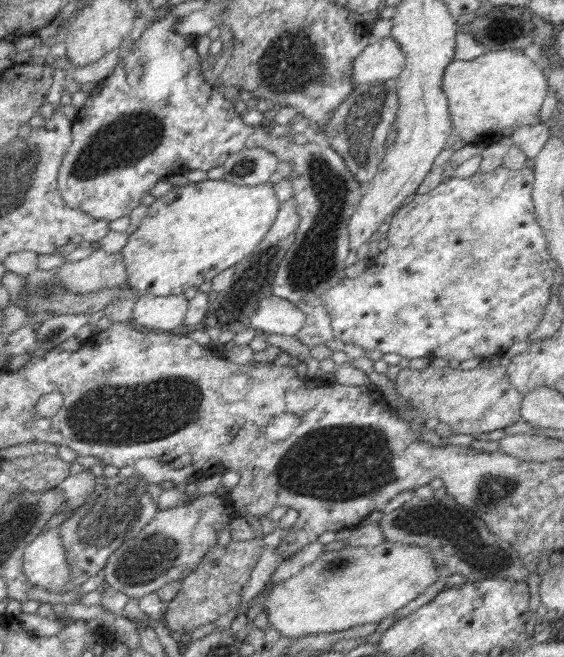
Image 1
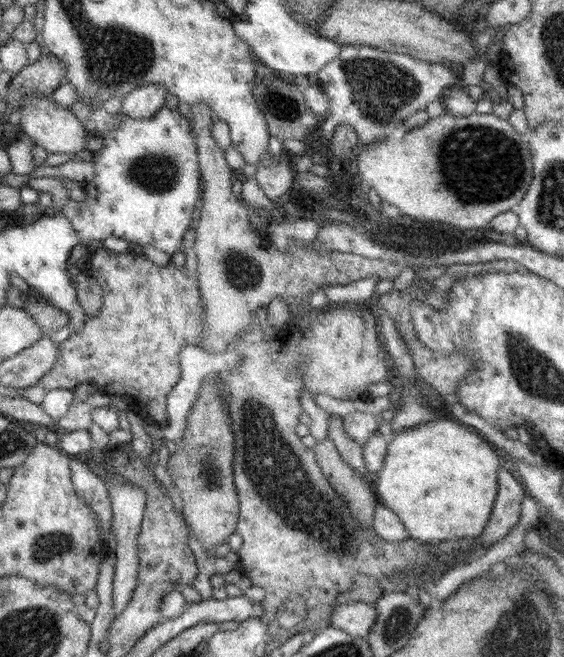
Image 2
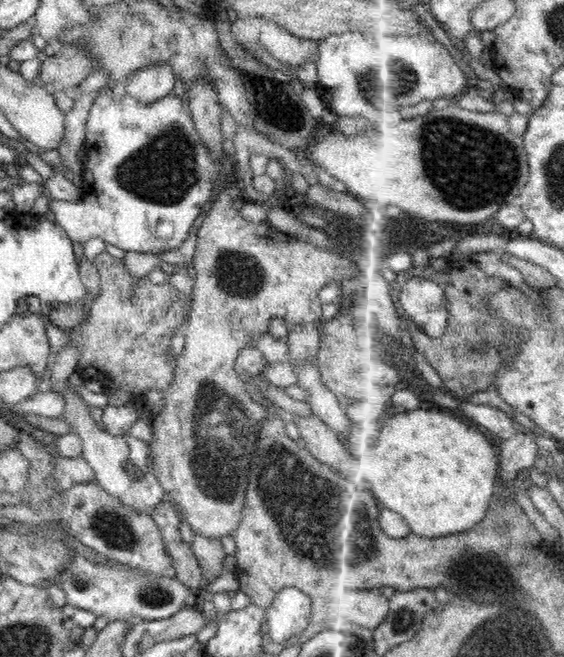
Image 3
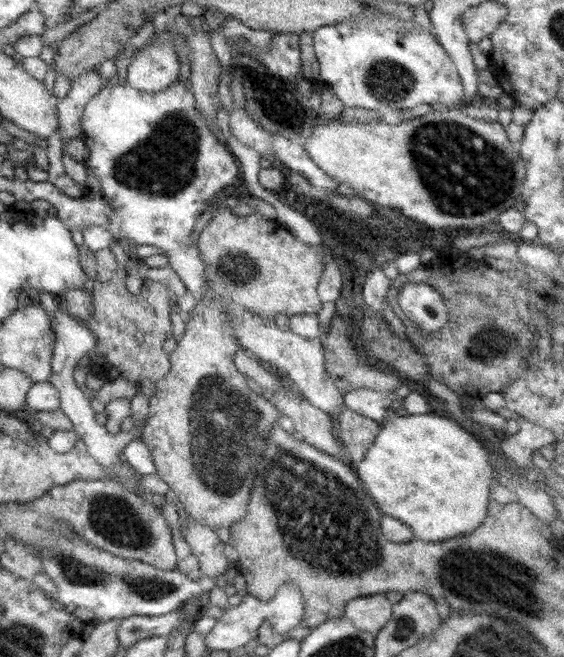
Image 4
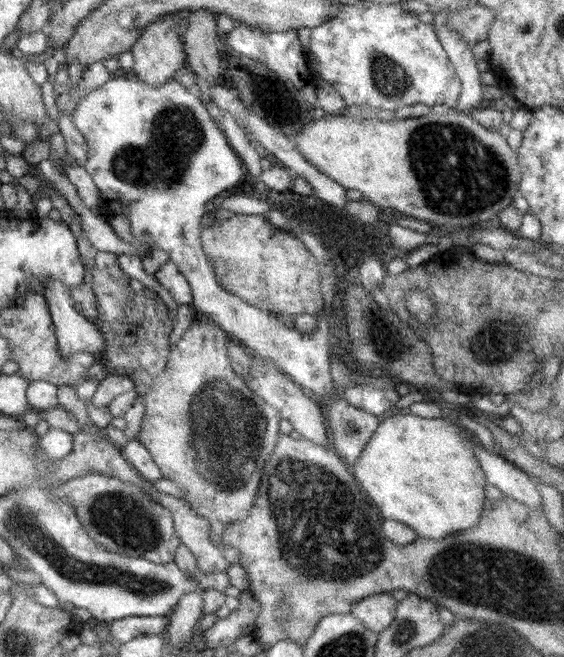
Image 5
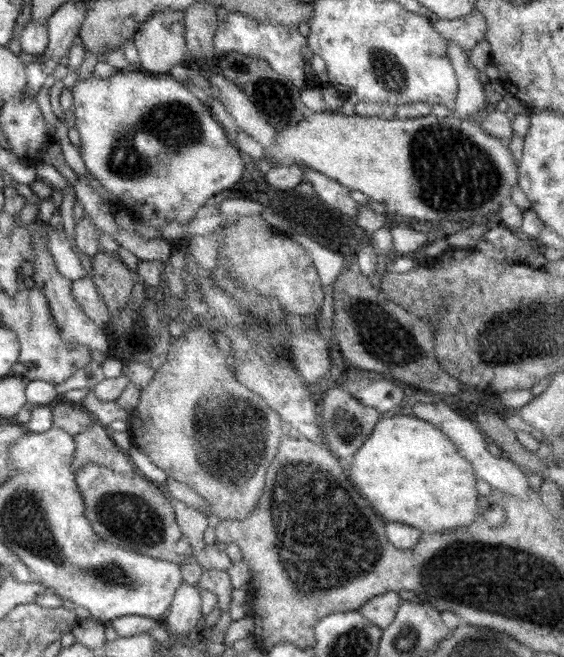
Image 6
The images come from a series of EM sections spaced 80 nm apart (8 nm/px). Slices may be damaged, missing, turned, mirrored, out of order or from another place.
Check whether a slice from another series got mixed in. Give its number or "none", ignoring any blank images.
1

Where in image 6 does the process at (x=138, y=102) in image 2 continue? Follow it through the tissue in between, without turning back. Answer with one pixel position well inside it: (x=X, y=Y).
(x=161, y=44)

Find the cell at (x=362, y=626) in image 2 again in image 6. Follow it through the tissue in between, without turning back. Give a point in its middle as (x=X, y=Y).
(x=381, y=611)

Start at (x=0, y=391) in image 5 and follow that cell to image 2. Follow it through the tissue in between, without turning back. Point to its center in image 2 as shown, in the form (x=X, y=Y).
(x=21, y=371)

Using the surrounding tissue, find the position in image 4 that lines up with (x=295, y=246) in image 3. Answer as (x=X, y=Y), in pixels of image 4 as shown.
(x=295, y=241)

